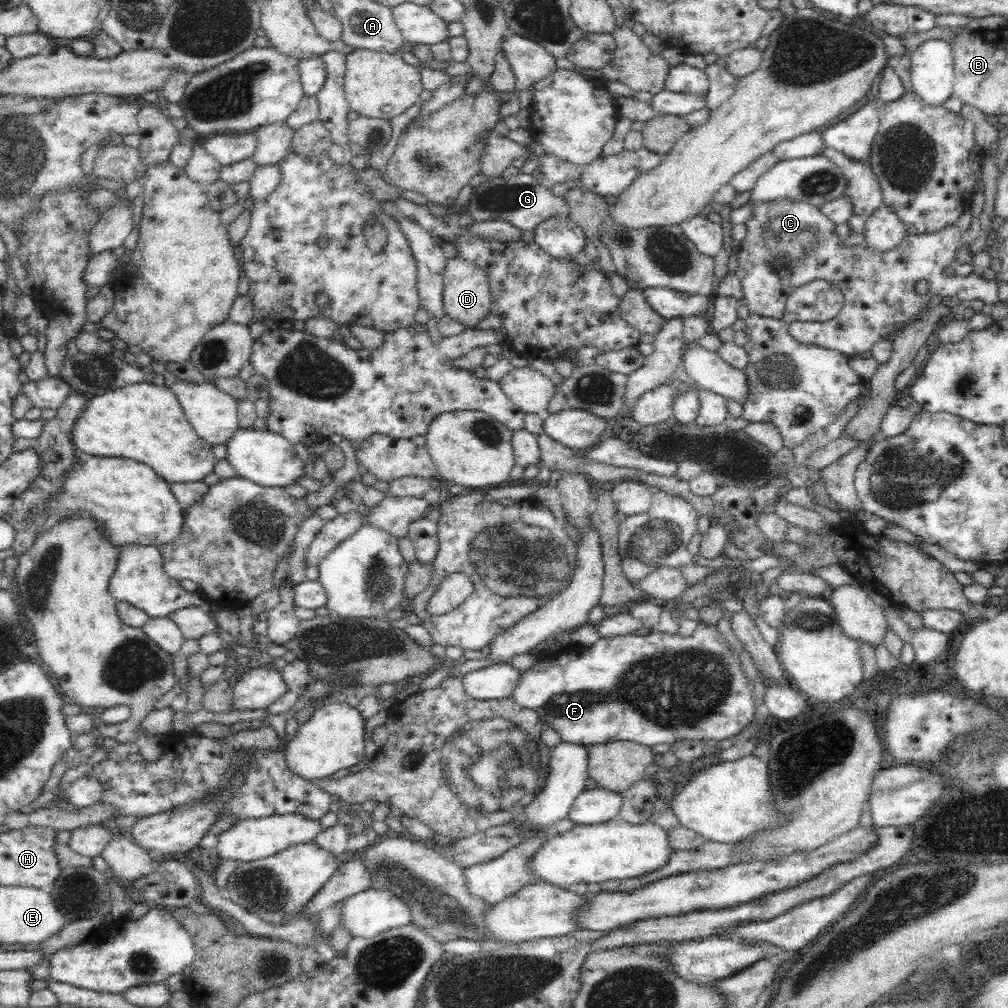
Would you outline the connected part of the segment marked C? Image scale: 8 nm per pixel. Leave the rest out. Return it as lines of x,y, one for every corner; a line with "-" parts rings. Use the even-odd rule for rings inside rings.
790,199
767,201
766,203
749,204
752,208
752,217
745,223
748,233
745,236
738,255
738,268
736,276
741,281
743,299
748,310
752,314
762,315
773,319
784,318
785,306
790,294
812,282
812,280
826,280
840,288
844,296
844,304
837,318
825,320
824,322
799,321
787,323
787,330
794,340
800,344
815,344
822,348
837,350
850,358
868,352
878,340
890,338
890,333
895,331
902,323
917,318
924,312
933,296
957,295
962,302
984,301
984,304
995,305
999,300
999,279
986,280
982,276
970,274
969,276
946,277
944,268
952,266
956,259
956,250
960,246
963,231
957,225
946,226
940,232
926,234
906,235
898,246
886,252
870,250
864,244
853,246
842,245
838,235
835,233
836,224
830,219
819,214
815,207
809,204
792,201
-
776,255
780,262
790,264
792,277
784,280
776,274
776,264
772,264
772,256
-
926,280
929,292
926,295
916,295
914,286
918,282

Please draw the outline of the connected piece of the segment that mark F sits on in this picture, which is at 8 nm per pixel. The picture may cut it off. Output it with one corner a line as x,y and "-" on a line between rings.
700,622
692,636
686,636
686,638
682,638
678,633
671,635
657,630
654,630
647,636
636,636
636,634
631,633
623,636
612,636
612,638
601,637
595,644
584,648
578,654
564,652
560,653
559,657
552,658
552,660
546,660
546,662
538,661
529,670
521,672
520,680
518,680
519,684
512,692
512,698
518,706
538,713
543,722
546,722
560,734
562,742
582,743
586,747
615,740
628,740
648,747
664,743
671,745
676,740
682,738
721,741
740,734
755,718
754,713
757,709
754,696
752,696
753,690
751,690
751,684
749,684
748,677
746,676
744,670
741,668
741,661
737,658
736,652
731,649
724,636
720,634
717,626

